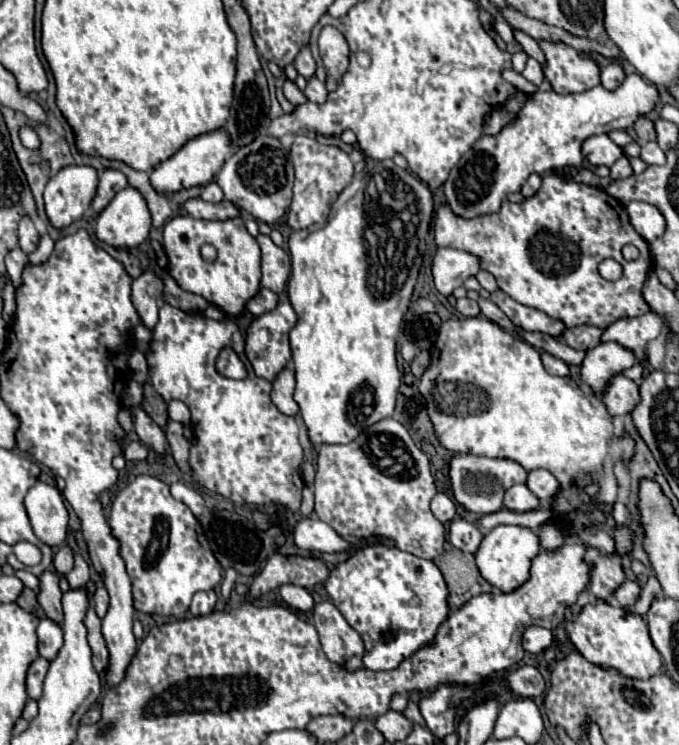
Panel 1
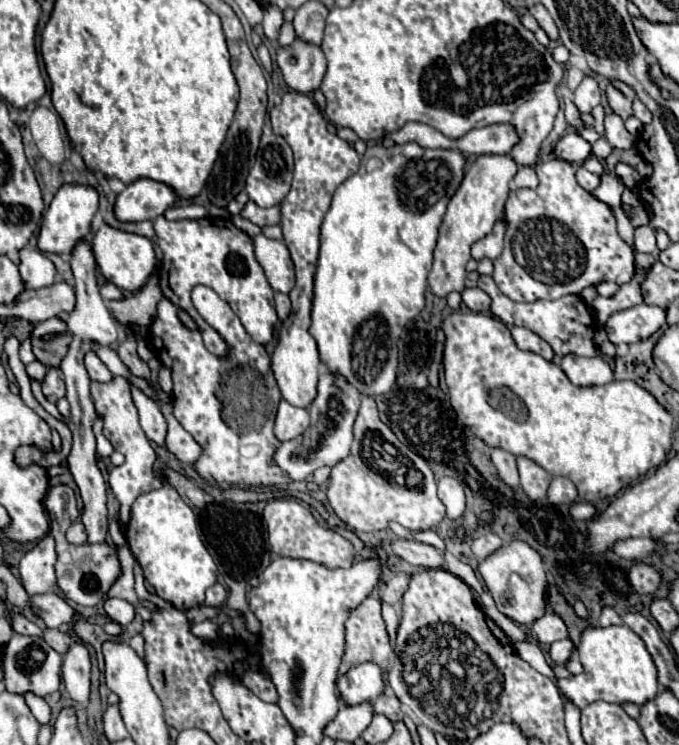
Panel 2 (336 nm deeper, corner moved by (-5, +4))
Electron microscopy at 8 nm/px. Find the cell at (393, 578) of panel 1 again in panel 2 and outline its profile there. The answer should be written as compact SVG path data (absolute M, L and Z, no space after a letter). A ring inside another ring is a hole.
M373 662L359 664L337 678L339 700L347 706L379 698L383 690L383 672Z

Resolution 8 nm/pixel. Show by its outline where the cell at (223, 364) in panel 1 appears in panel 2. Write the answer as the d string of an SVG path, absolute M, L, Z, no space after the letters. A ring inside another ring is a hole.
M159 216L155 220L155 232L157 232L157 244L163 250L163 266L159 270L161 292L165 298L169 298L173 304L177 304L195 320L203 336L203 344L209 352L221 356L225 354L227 346L219 338L219 334L215 334L215 330L211 330L207 322L203 322L199 312L191 306L191 290L197 284L213 288L223 300L227 300L255 342L259 344L271 342L277 324L275 302L273 302L275 292L271 290L261 264L255 260L253 240L245 232L241 232L229 218L221 216L207 216L201 220L177 220L177 222L169 222L163 216Z

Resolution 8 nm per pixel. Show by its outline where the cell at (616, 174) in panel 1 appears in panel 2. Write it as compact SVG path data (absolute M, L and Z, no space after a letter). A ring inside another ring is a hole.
M613 112L605 114L605 138L613 148L627 150L635 146L635 138L625 130L623 120Z

